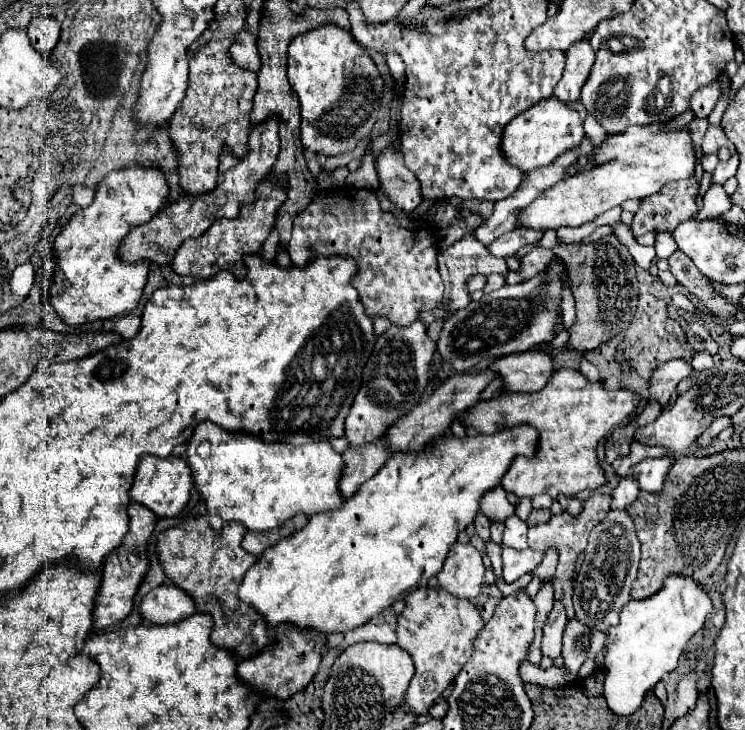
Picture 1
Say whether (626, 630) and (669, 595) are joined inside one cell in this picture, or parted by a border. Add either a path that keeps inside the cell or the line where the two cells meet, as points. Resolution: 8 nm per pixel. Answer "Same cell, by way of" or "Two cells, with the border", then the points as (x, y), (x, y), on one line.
Same cell, by way of (648, 613)

